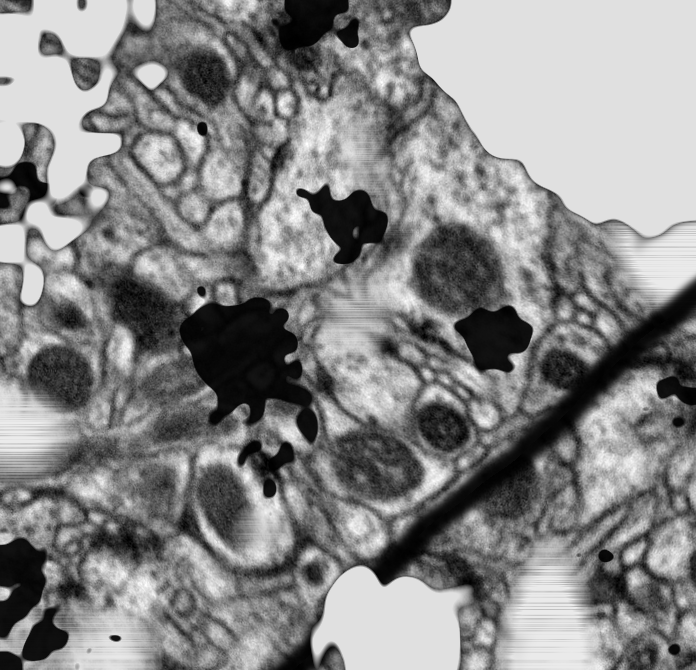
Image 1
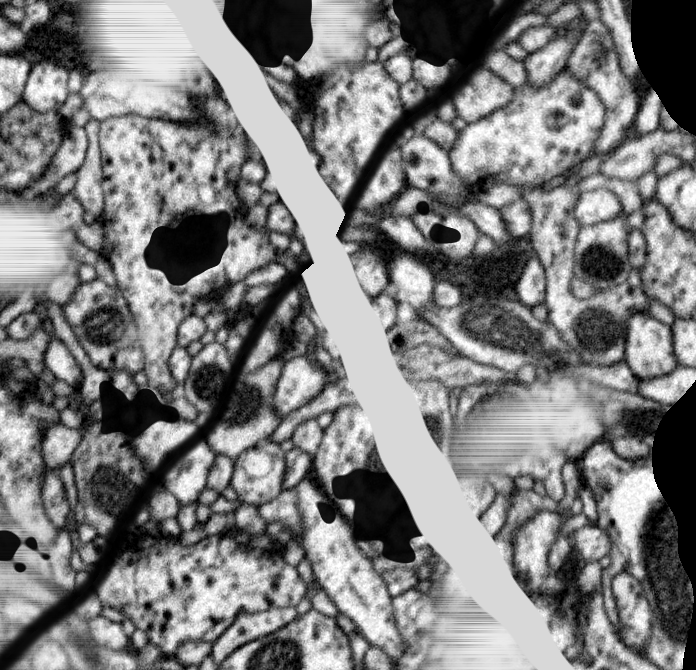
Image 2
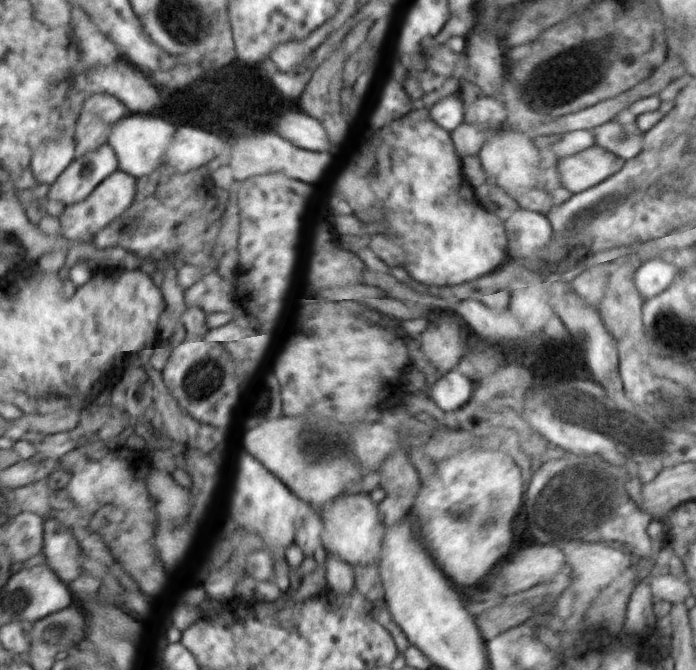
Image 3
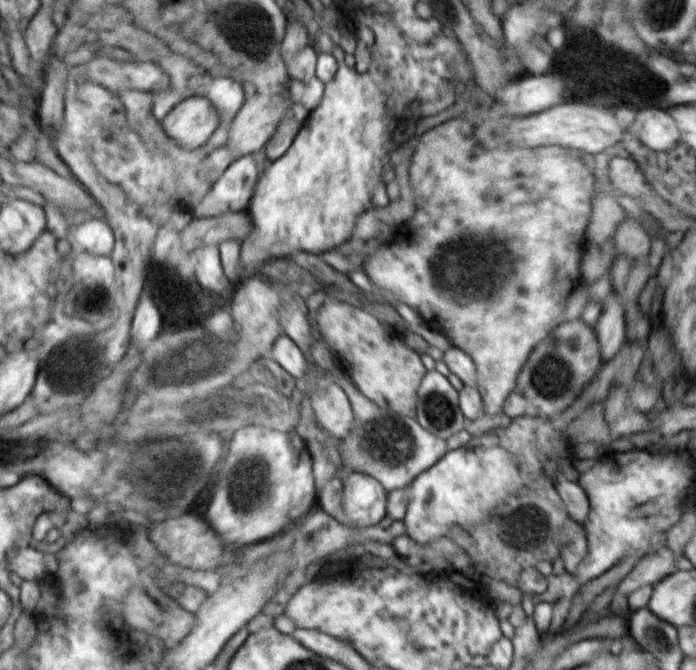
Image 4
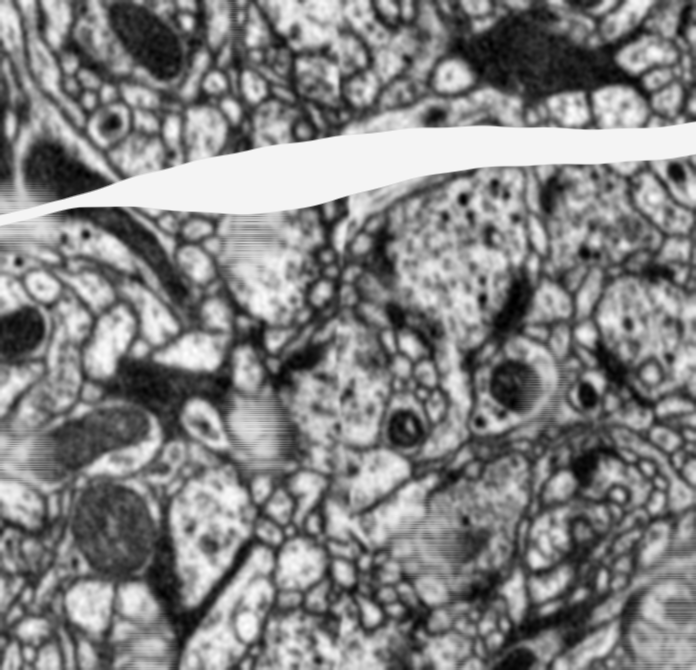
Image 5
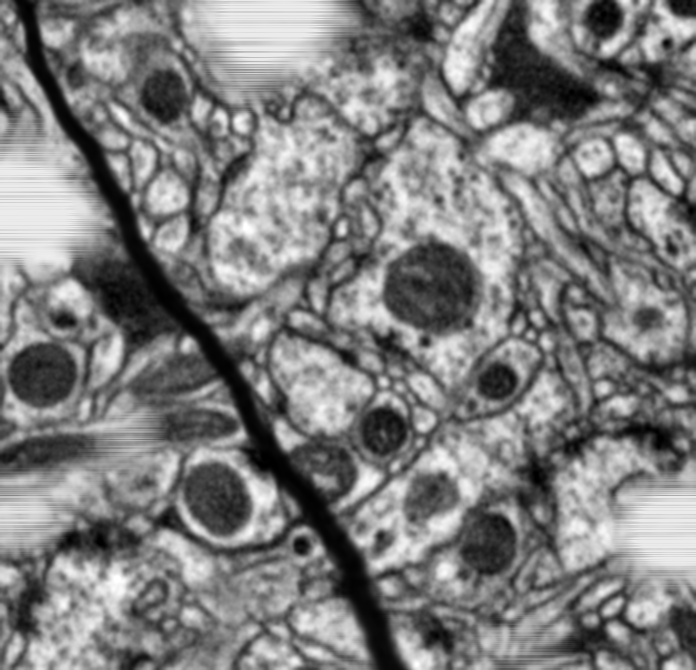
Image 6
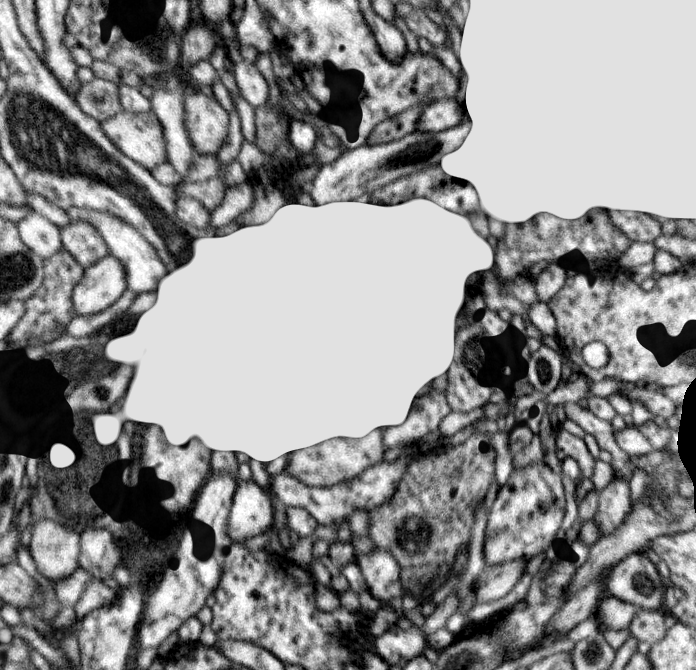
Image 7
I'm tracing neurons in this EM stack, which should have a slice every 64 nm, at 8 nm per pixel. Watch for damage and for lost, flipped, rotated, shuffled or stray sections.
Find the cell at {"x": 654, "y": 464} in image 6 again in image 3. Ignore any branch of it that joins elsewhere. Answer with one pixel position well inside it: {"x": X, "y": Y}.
{"x": 118, "y": 479}

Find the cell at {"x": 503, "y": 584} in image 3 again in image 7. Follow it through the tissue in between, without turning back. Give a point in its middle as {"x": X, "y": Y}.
{"x": 98, "y": 551}

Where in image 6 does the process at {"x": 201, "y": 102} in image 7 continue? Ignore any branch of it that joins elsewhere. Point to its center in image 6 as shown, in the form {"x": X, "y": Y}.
{"x": 168, "y": 195}

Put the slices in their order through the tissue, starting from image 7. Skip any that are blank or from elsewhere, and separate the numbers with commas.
7, 5, 3, 2, 4, 1, 6

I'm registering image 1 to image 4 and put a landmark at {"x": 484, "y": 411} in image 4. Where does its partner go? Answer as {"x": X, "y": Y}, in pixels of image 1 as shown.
{"x": 501, "y": 417}

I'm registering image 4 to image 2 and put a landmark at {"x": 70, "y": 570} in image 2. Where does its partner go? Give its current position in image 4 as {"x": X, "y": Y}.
{"x": 554, "y": 603}

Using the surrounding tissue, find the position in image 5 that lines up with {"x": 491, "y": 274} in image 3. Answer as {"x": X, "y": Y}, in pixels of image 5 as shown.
{"x": 238, "y": 313}

